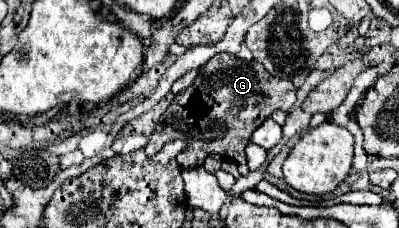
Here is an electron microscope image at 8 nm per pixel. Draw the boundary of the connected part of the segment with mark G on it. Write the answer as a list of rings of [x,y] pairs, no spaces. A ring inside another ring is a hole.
[[[219,53],[199,69],[193,85],[179,93],[163,113],[157,129],[145,147],[147,155],[155,155],[167,141],[181,139],[187,147],[177,161],[183,169],[201,167],[205,157],[217,153],[235,163],[245,163],[245,147],[249,135],[275,111],[289,111],[295,103],[295,87],[287,79],[271,77],[261,63],[245,63],[233,55]]]

